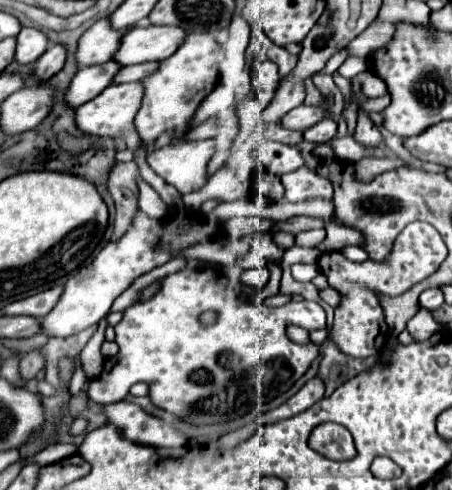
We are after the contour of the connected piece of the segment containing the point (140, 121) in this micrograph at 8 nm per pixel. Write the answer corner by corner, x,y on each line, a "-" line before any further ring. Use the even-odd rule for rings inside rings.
187,34
175,54
159,62
159,68
141,80
145,88
143,104
135,116
135,126
141,140
157,140
165,130
183,132
187,122
215,88
219,80
219,46
209,34

